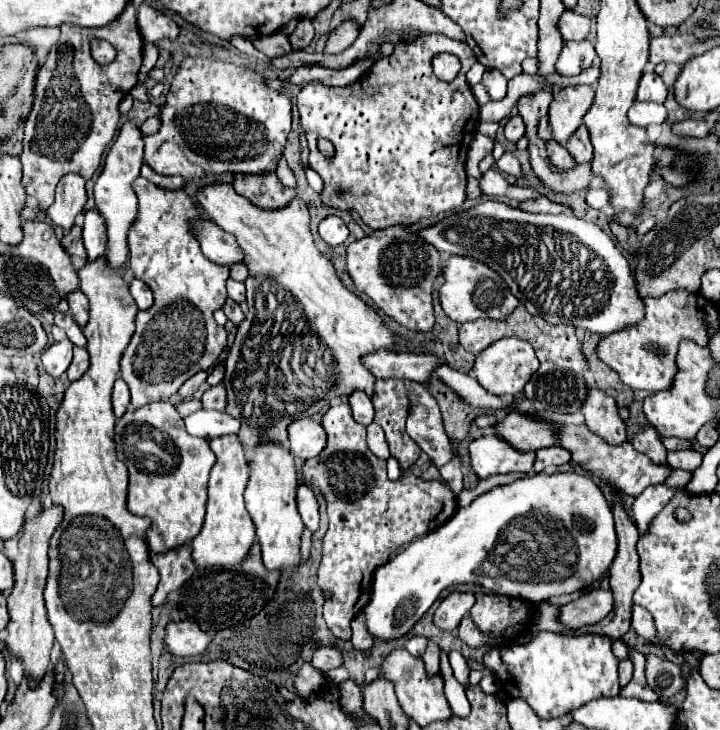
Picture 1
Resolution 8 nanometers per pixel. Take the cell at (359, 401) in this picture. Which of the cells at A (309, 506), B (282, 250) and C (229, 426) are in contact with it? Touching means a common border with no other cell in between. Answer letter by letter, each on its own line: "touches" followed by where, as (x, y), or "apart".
A: apart
B: touches (358, 390)
C: apart

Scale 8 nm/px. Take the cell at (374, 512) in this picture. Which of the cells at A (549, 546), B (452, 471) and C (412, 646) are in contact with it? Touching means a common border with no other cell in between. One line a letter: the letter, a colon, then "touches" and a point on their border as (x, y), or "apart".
A: touches (398, 551)
B: touches (450, 490)
C: apart

